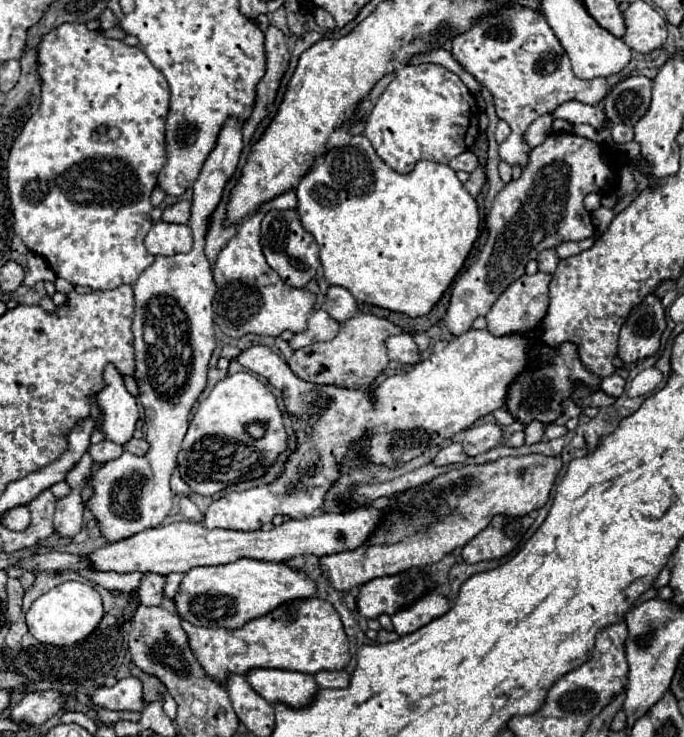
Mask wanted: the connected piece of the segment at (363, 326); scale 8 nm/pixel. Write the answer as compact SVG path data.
M359 313L347 319L345 323L341 323L341 331L335 339L297 349L289 359L289 367L303 381L311 381L319 385L331 383L331 385L343 385L349 389L357 389L361 385L371 383L385 371L389 363L385 341L387 337L399 335L399 333L403 333L403 329L393 325L389 319L369 315L369 313Z

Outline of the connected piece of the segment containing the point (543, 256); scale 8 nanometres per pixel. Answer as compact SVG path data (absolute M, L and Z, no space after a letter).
M547 249L547 251L539 253L539 257L537 257L537 263L539 263L539 271L543 271L543 273L549 273L549 275L551 275L551 273L557 269L559 257L557 257L555 249Z

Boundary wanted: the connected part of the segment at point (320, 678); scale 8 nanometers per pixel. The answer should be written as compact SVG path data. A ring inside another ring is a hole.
M319 671L315 673L315 681L319 687L343 689L349 685L349 673L347 671Z

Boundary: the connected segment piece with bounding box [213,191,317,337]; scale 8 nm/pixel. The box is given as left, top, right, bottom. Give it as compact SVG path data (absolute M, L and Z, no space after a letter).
M287 191L275 197L273 201L265 203L255 215L249 215L239 223L235 237L219 253L213 269L217 285L213 311L215 311L215 323L221 327L225 335L241 337L245 333L255 333L255 335L277 337L283 331L301 333L307 329L307 317L317 301L315 293L307 289L289 287L287 283L283 283L281 277L267 265L259 243L259 225L263 215L271 209L295 209L295 207L297 207L295 191Z

